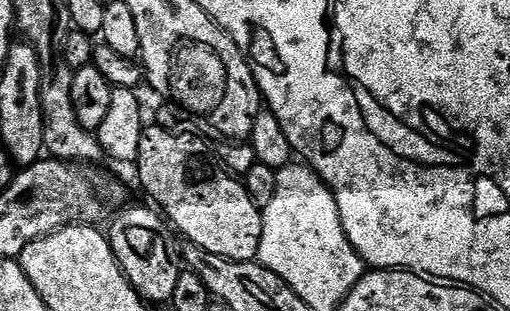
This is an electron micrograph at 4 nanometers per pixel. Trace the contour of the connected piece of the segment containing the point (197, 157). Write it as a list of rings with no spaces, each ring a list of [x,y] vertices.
[[[146,127],[141,133],[136,168],[146,194],[154,200],[152,203],[180,235],[182,232],[189,239],[188,243],[192,247],[219,254],[228,260],[257,260],[259,242],[263,234],[262,209],[258,208],[251,194],[247,194],[244,183],[238,177],[226,171],[220,163],[212,164],[211,161],[205,160],[205,144],[199,137],[180,136],[179,133],[168,132],[165,128]]]

